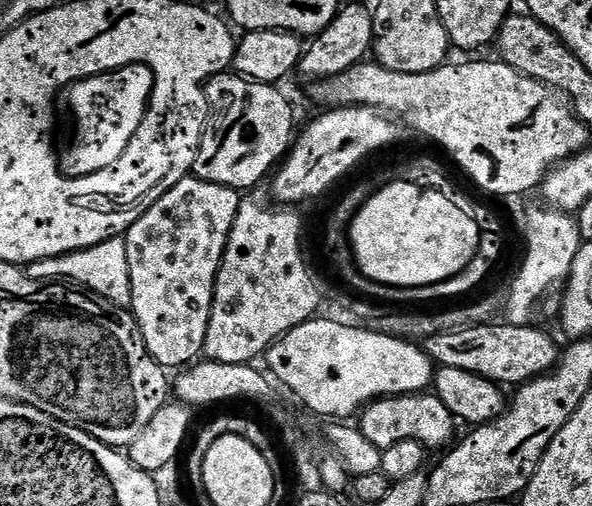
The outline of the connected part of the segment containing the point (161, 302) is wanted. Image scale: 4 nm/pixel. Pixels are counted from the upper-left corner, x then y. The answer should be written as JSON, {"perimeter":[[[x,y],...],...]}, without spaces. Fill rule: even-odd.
{"perimeter":[[[189,174],[185,176],[182,182],[178,182],[178,186],[174,186],[166,194],[162,194],[156,200],[151,201],[146,214],[142,214],[142,218],[138,218],[138,222],[131,224],[123,237],[123,242],[126,246],[126,258],[130,262],[130,286],[132,287],[132,306],[130,311],[138,322],[140,333],[146,342],[146,350],[165,370],[173,370],[172,368],[180,370],[201,359],[204,343],[206,342],[206,330],[210,326],[210,310],[212,309],[212,299],[214,298],[216,275],[220,269],[220,263],[230,238],[230,230],[234,226],[234,218],[238,214],[241,203],[242,196],[237,189],[199,180],[194,174]]]}

